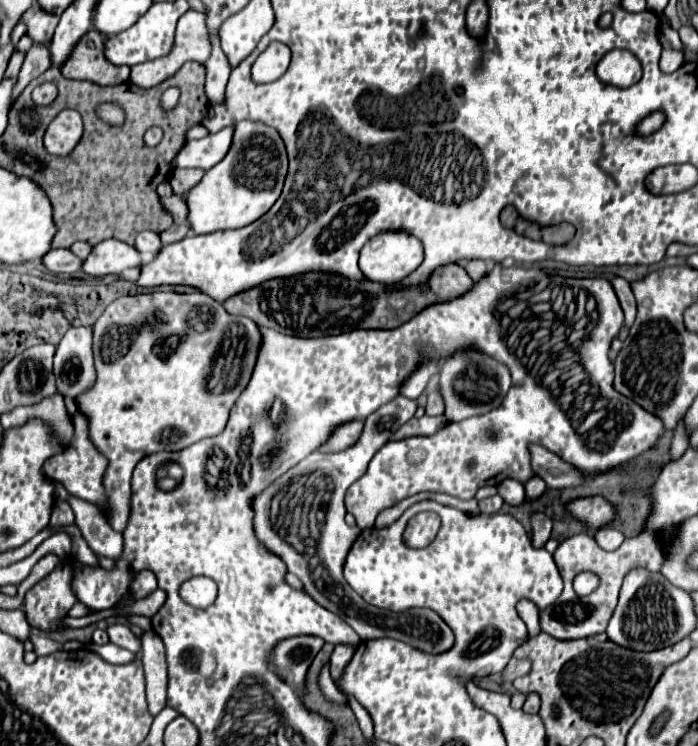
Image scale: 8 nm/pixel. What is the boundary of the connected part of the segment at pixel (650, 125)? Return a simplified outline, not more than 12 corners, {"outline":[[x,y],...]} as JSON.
{"outline":[[660,110],[638,122],[636,136],[650,136],[662,128],[666,116]]}

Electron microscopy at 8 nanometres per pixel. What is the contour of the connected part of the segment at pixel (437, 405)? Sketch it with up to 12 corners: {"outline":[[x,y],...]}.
{"outline":[[440,392],[428,394],[426,416],[444,414]]}

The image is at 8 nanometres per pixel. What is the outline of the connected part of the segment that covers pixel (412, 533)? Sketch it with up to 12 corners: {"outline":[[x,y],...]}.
{"outline":[[418,514],[404,532],[408,546],[428,546],[436,536],[440,518]]}

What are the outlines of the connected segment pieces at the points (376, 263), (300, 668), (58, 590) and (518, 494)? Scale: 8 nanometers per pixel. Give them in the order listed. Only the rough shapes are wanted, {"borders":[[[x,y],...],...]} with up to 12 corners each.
{"borders":[[[382,232],[364,244],[359,266],[395,283],[423,261],[421,242]],[[292,636],[276,646],[270,662],[300,688],[324,640]],[[62,560],[26,592],[30,626],[58,630],[78,604]],[[502,480],[498,494],[504,502],[518,506],[524,502],[524,486],[516,480]]]}

